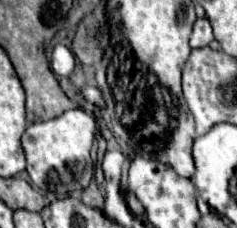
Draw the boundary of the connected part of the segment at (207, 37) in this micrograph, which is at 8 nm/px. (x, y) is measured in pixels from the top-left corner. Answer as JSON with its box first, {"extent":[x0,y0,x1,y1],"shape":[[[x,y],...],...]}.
{"extent":[190,17,214,47],"shape":[[[202,17],[202,19],[196,19],[194,23],[194,31],[192,31],[192,37],[190,37],[190,47],[206,47],[210,41],[214,39],[212,35],[212,25],[208,21],[208,17]]]}

